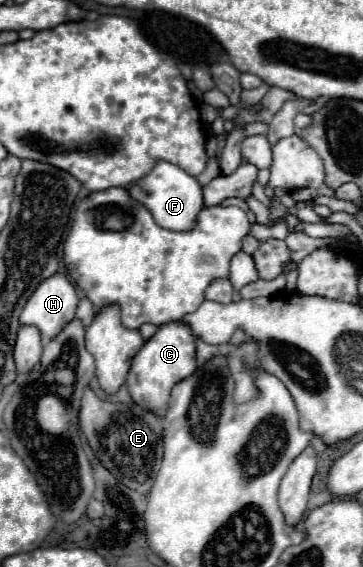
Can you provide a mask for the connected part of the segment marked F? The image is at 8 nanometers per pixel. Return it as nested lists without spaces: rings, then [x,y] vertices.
[[[157,161],[153,171],[141,177],[139,181],[131,183],[127,191],[135,201],[145,205],[153,213],[157,225],[171,229],[171,231],[191,229],[195,225],[197,213],[203,209],[203,193],[201,193],[201,185],[197,183],[197,179],[167,161]]]

